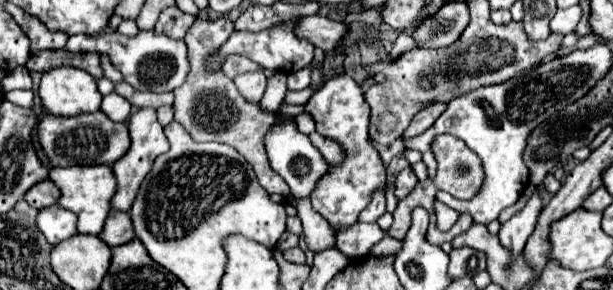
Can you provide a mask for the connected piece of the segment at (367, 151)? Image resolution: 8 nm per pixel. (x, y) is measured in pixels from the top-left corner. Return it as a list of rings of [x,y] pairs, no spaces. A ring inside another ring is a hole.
[[[340,74],[328,80],[304,106],[304,110],[314,118],[316,130],[322,136],[334,138],[342,142],[346,150],[346,160],[340,168],[330,168],[328,176],[324,176],[314,194],[310,196],[312,206],[320,212],[332,226],[332,230],[340,226],[350,226],[358,220],[358,214],[370,202],[370,192],[386,184],[386,168],[382,166],[376,148],[368,140],[368,120],[370,120],[370,106],[362,96],[362,88],[354,82],[352,76]],[[346,114],[346,118],[344,118]]]

